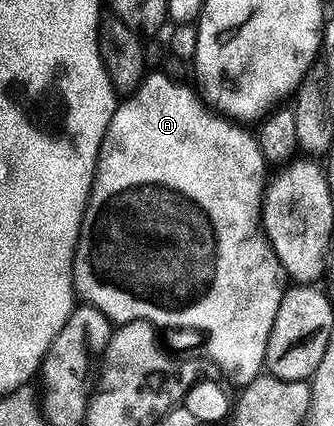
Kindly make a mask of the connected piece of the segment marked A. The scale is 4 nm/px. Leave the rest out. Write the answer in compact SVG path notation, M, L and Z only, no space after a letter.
M161 70L150 71L140 86L118 103L115 114L111 114L111 122L99 150L93 189L85 207L73 259L73 290L84 303L98 308L110 322L118 325L132 320L146 320L161 330L174 328L177 332L198 332L205 339L208 363L218 364L237 386L249 384L255 377L262 375L267 338L271 338L271 326L275 326L275 314L279 314L279 302L287 287L283 266L261 226L261 199L265 196L267 161L261 153L258 137L245 128L248 127L244 123L210 108L185 82L166 76Z

